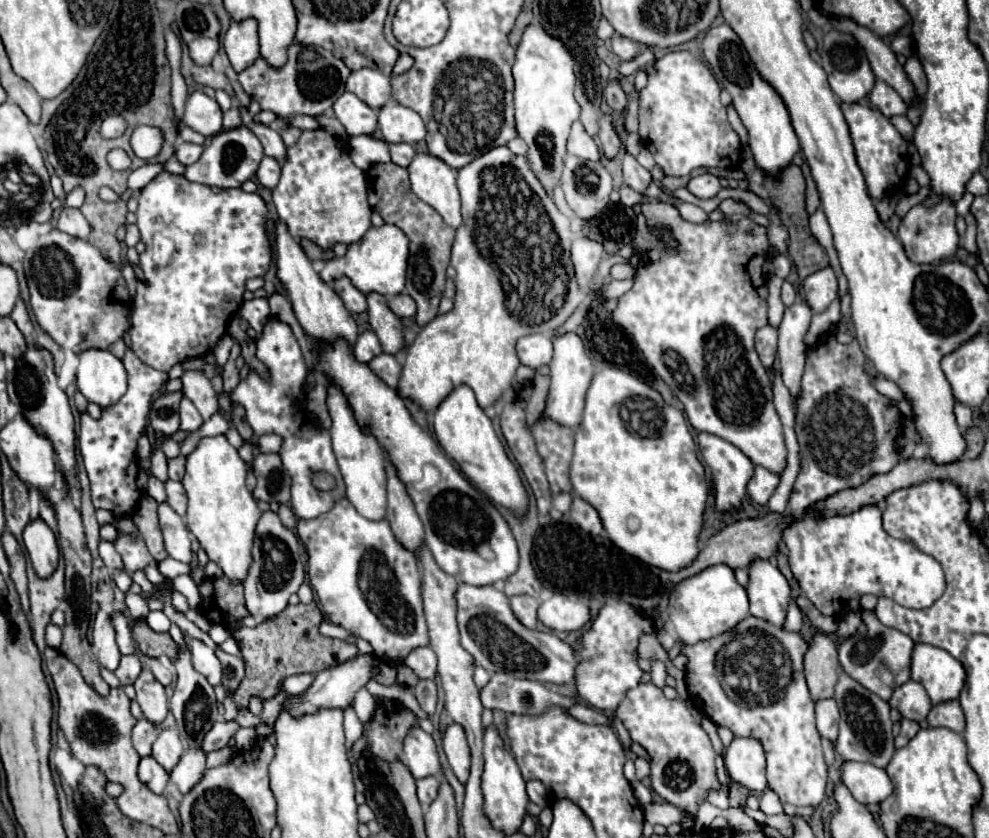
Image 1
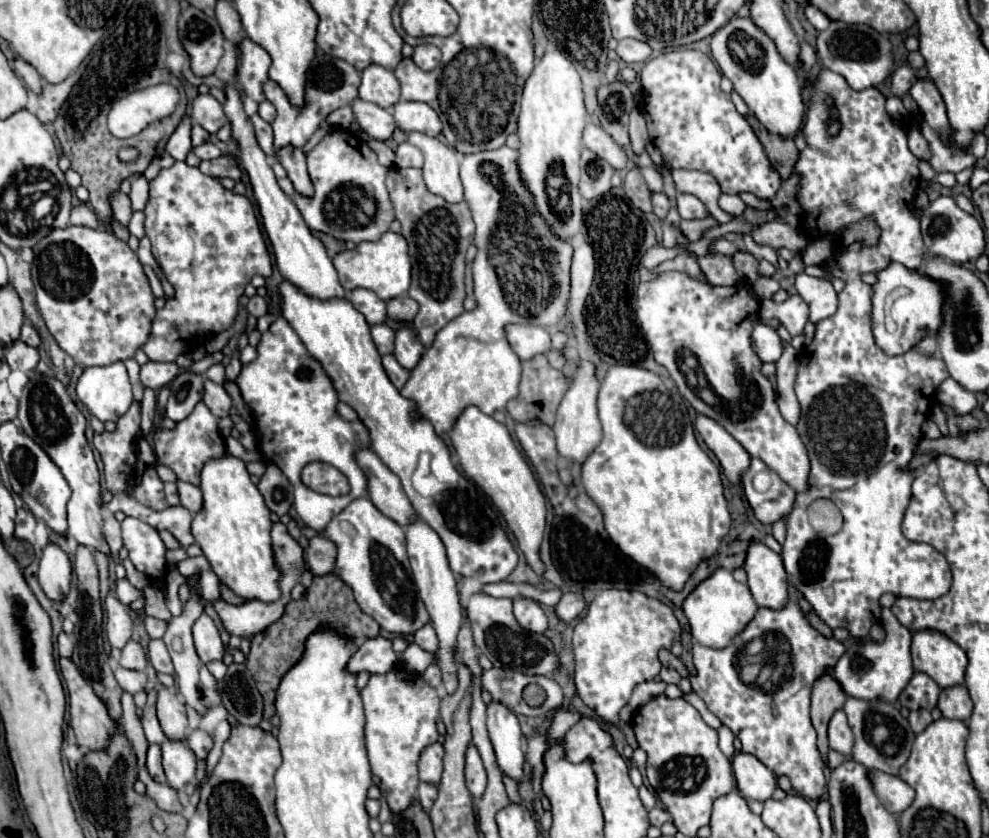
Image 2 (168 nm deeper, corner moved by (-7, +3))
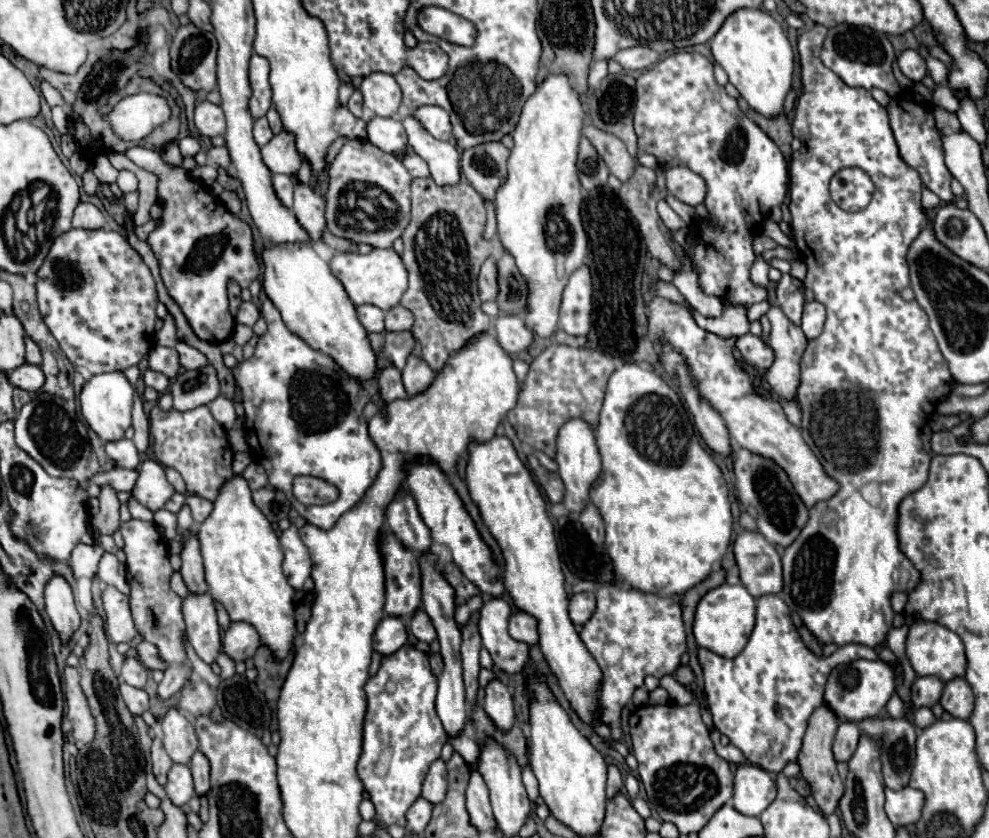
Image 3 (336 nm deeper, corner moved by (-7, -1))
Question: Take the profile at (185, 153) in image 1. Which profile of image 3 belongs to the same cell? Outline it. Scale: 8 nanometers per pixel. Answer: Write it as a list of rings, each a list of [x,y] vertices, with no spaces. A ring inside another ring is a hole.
[[[210,147],[206,153],[208,153],[208,157],[210,157],[216,165],[220,165],[220,167],[228,167],[228,165],[230,165],[230,157],[228,157],[226,147]]]

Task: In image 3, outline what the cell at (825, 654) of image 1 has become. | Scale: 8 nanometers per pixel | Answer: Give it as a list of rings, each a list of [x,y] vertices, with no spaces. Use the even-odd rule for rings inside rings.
[[[822,703],[810,715],[808,729],[806,729],[806,735],[804,735],[804,745],[802,745],[800,755],[798,755],[798,765],[802,769],[802,775],[810,783],[812,797],[814,797],[814,801],[816,801],[816,805],[822,811],[824,817],[828,817],[828,815],[832,815],[836,811],[838,799],[842,797],[842,779],[838,777],[836,761],[834,761],[834,755],[832,755],[832,743],[834,743],[836,729],[838,729],[838,717],[836,717],[836,713],[826,703]]]

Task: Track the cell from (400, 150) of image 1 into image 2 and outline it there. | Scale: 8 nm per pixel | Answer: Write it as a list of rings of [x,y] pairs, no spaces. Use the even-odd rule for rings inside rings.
[[[408,141],[400,143],[396,149],[396,167],[422,167],[422,153]]]

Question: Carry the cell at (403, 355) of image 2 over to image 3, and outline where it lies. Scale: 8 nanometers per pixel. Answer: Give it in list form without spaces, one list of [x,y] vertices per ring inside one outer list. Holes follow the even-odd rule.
[[[408,355],[406,367],[402,369],[402,381],[408,391],[408,395],[416,395],[418,391],[424,391],[434,379],[434,371],[426,361],[422,361],[416,355]]]

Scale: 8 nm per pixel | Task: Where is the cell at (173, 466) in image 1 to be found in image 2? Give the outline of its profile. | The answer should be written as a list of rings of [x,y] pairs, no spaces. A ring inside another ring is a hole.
[[[198,403],[186,419],[176,423],[174,429],[154,429],[152,437],[158,463],[168,465],[178,475],[178,479],[192,485],[200,485],[200,471],[206,461],[226,455],[226,443],[218,429],[218,419],[210,413],[204,403]]]

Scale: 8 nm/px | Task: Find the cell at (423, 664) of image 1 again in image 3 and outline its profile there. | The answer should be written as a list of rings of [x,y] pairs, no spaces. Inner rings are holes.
[[[418,609],[418,615],[414,615],[414,619],[410,621],[410,631],[418,641],[424,641],[424,643],[432,643],[436,639],[434,625],[430,623],[428,615],[422,609]]]

